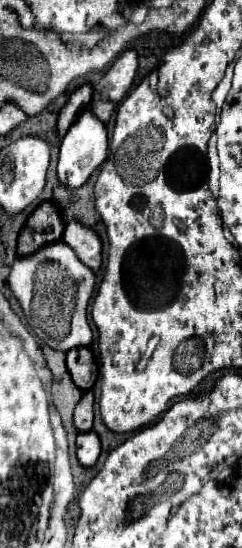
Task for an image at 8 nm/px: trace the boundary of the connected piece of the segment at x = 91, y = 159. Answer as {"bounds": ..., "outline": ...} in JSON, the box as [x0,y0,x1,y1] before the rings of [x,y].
{"bounds":[57,109,107,187],"outline":[[[85,109],[77,123],[73,123],[73,127],[69,127],[67,135],[63,137],[61,143],[61,153],[59,153],[59,165],[57,165],[57,175],[59,181],[67,187],[81,187],[89,175],[107,159],[107,127],[105,123],[101,123],[101,119],[97,119],[97,115],[93,115],[91,109]]]}

